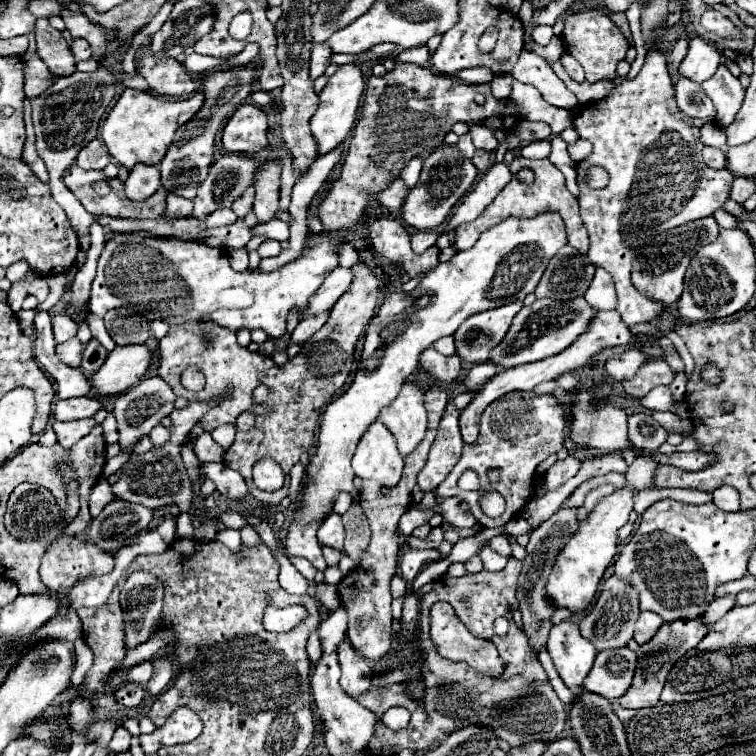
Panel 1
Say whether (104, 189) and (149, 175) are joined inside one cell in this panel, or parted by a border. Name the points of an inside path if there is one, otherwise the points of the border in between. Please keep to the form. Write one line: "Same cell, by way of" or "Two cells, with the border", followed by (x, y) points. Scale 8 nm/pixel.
Two cells, with the border (125, 183), (126, 195), (131, 200), (138, 201), (146, 200), (148, 197), (151, 197), (155, 192), (157, 192), (157, 190), (162, 185)

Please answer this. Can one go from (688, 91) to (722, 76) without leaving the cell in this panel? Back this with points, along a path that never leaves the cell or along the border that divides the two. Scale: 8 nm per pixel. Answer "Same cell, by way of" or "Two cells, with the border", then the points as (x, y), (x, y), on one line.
Two cells, with the border (700, 83), (703, 92), (705, 92), (705, 94), (707, 94), (707, 96), (712, 100), (713, 106), (715, 107), (716, 116), (714, 117), (714, 123)

